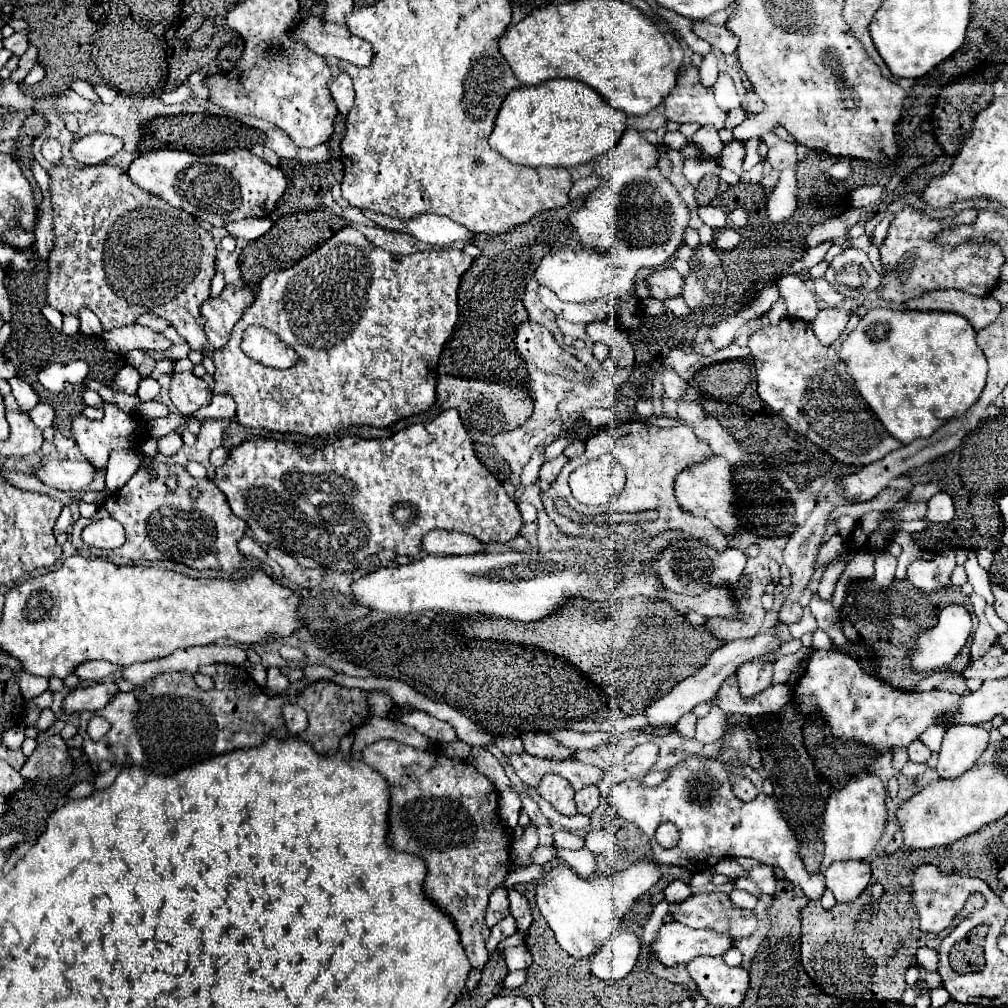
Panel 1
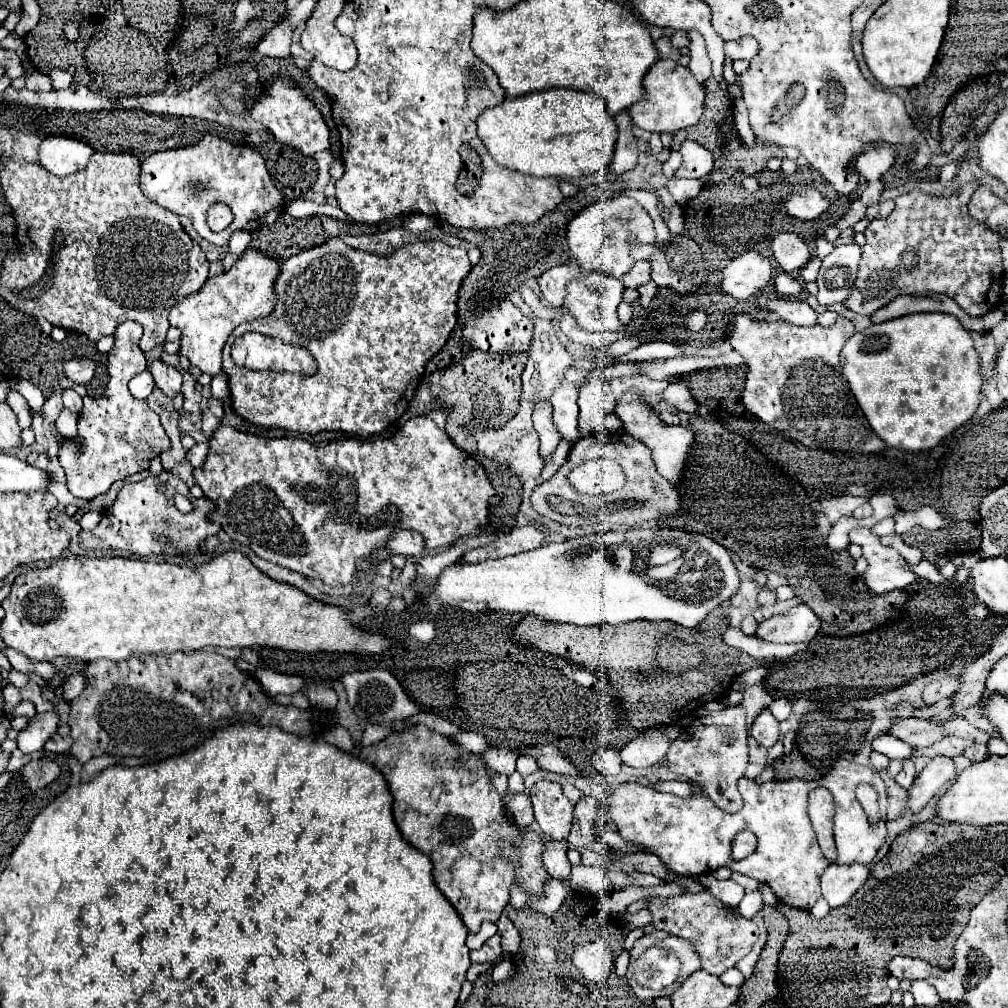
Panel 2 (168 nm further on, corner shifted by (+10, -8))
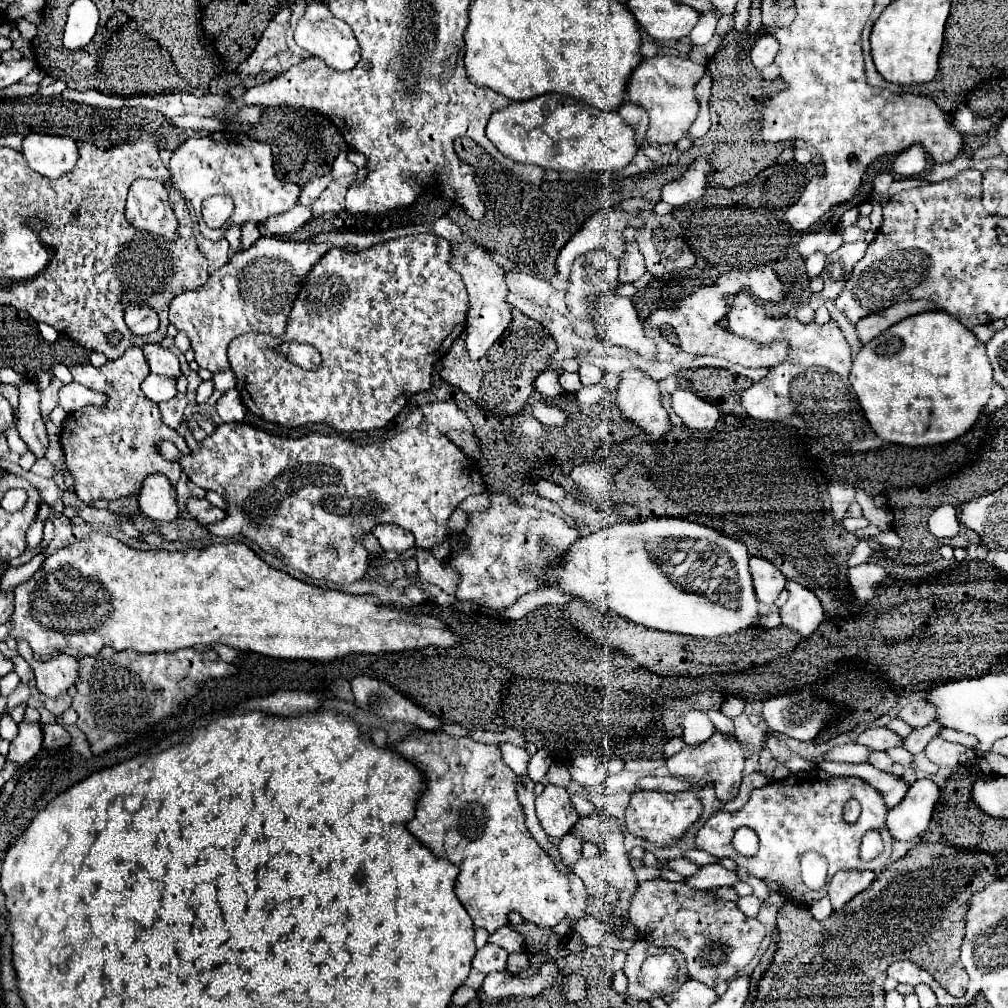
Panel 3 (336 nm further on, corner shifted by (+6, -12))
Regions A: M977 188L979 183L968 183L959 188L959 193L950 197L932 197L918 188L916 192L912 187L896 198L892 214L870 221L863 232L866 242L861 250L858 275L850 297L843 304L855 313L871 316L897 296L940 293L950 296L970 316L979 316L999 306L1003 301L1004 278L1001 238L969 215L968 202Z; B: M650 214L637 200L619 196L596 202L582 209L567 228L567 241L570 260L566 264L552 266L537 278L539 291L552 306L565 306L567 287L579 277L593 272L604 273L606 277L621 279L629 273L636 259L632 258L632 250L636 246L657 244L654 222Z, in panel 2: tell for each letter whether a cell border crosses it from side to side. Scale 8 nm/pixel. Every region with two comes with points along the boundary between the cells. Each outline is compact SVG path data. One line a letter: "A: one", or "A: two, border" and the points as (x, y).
A: one
B: one

